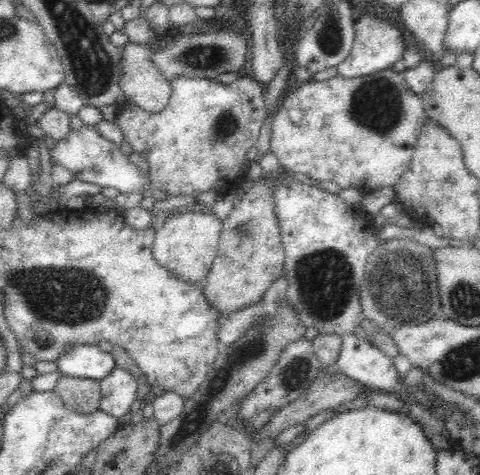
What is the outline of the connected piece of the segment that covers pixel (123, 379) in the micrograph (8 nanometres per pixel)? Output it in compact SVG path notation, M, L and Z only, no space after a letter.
M113 369L100 383L99 410L115 417L123 417L131 411L131 404L136 399L136 391L141 380L135 379L125 369Z

